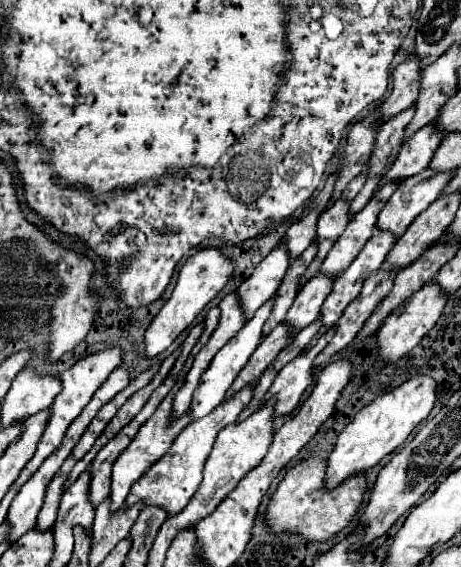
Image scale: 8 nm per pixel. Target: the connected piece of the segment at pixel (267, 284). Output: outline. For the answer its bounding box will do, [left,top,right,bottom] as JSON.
[239,243,291,319]

